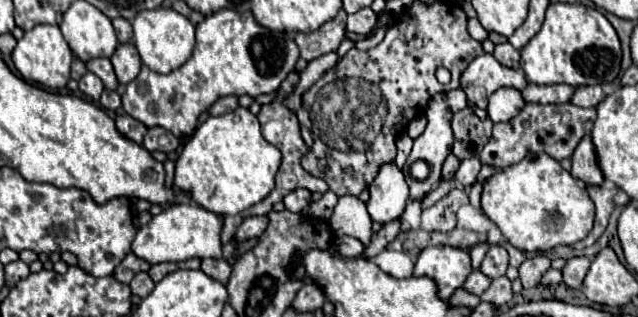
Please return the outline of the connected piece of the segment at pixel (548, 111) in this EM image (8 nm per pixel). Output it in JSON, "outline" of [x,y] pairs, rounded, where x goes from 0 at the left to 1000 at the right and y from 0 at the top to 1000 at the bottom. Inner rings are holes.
{"outline":[[[823,328],[820,353],[798,379],[795,391],[776,391],[766,454],[751,486],[757,517],[773,517],[779,530],[795,530],[817,511],[829,479],[857,479],[870,505],[895,498],[908,442],[926,416],[933,385],[933,341],[908,341],[901,328]]]}

